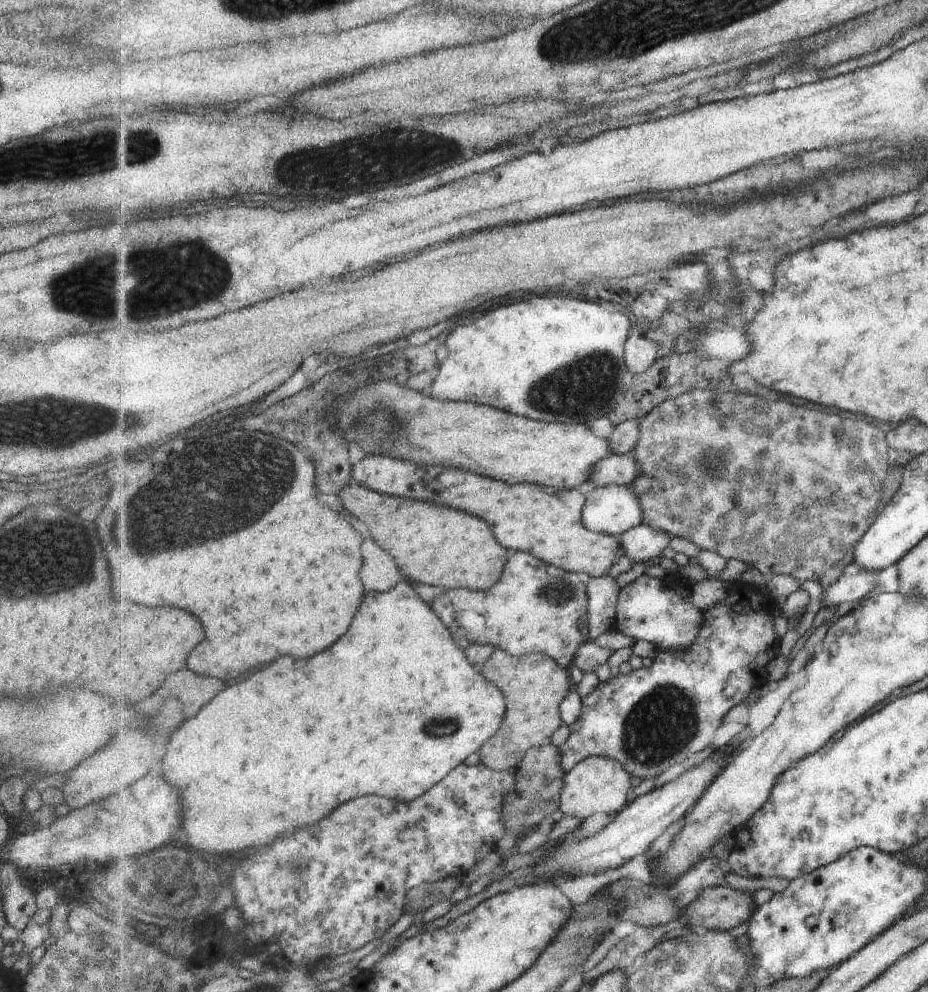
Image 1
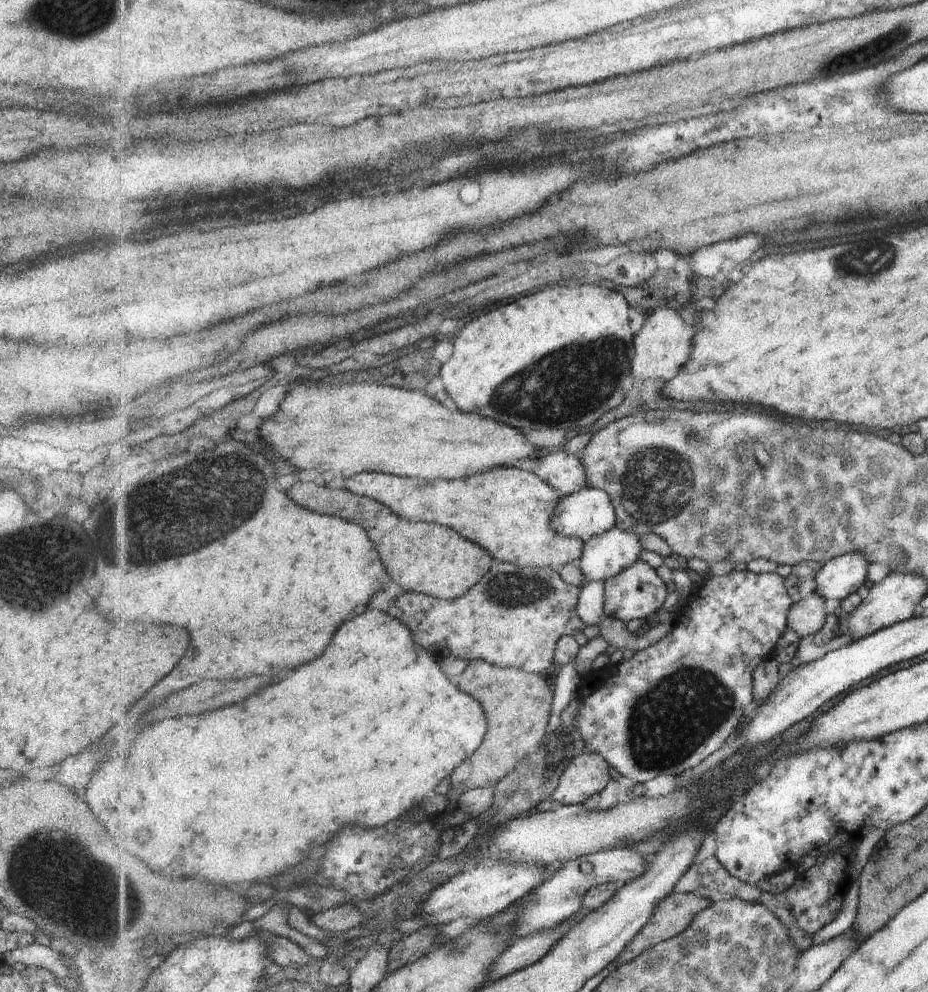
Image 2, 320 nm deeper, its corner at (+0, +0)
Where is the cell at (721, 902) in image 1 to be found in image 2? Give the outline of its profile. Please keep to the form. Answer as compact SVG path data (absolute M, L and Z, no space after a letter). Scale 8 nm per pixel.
M671 894L669 898L665 898L665 900L655 908L655 914L649 921L649 924L631 940L627 948L621 953L621 956L617 958L615 961L616 968L620 965L631 963L637 957L646 953L650 948L657 946L659 943L679 936L682 932L685 932L704 911L711 908L711 906L713 906L713 902L705 896L699 896L699 894Z

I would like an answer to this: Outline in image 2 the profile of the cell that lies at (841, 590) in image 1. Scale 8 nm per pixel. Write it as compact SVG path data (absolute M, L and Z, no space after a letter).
M814 592L811 596L796 602L788 614L788 626L799 638L818 633L827 620L832 602Z

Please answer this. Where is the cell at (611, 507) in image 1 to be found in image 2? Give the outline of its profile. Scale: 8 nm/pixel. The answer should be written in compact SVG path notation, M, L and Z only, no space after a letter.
M585 487L563 496L556 504L553 529L585 543L616 527L618 518L610 495L602 488Z

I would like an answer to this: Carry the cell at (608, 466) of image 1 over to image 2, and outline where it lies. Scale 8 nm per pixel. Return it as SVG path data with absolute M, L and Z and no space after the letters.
M564 449L551 450L544 452L535 459L536 469L533 471L539 475L549 486L554 487L556 491L560 491L563 496L567 496L588 486L588 478L586 475L586 467L583 466L581 459L577 455L569 454Z

